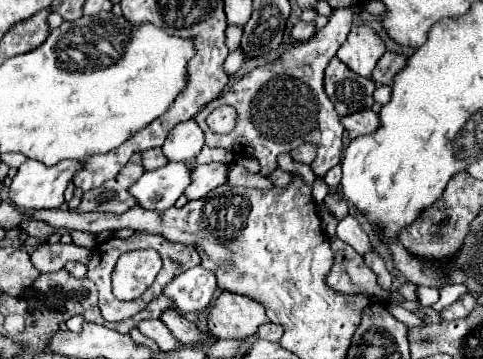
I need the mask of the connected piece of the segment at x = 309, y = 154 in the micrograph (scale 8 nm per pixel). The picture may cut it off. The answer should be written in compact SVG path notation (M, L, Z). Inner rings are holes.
M303 144L291 152L291 158L295 162L303 162L303 164L311 164L315 160L315 156L317 156L317 146L313 146L313 144Z

